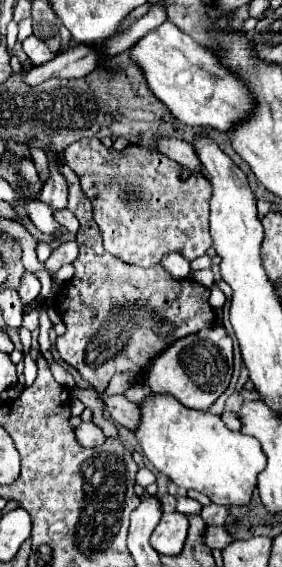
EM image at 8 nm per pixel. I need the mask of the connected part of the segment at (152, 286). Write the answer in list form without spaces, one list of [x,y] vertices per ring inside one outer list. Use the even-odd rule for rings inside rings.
[[[60,154],[58,170],[68,182],[68,210],[74,212],[74,216],[80,222],[80,230],[76,232],[76,242],[80,248],[78,258],[72,262],[76,268],[74,278],[66,284],[62,294],[56,300],[56,308],[62,314],[62,320],[66,324],[66,334],[56,338],[56,350],[64,362],[74,366],[84,380],[92,384],[96,392],[104,392],[110,378],[118,372],[136,372],[138,376],[144,376],[148,366],[154,362],[154,358],[164,352],[168,346],[172,346],[176,340],[196,334],[202,328],[210,328],[216,322],[214,308],[208,304],[210,290],[202,284],[196,284],[192,280],[174,280],[162,266],[150,266],[150,268],[138,268],[130,266],[110,252],[104,250],[100,232],[96,228],[96,222],[92,220],[92,206],[90,200],[80,192],[80,184],[76,180],[76,174],[64,166],[64,156]]]

